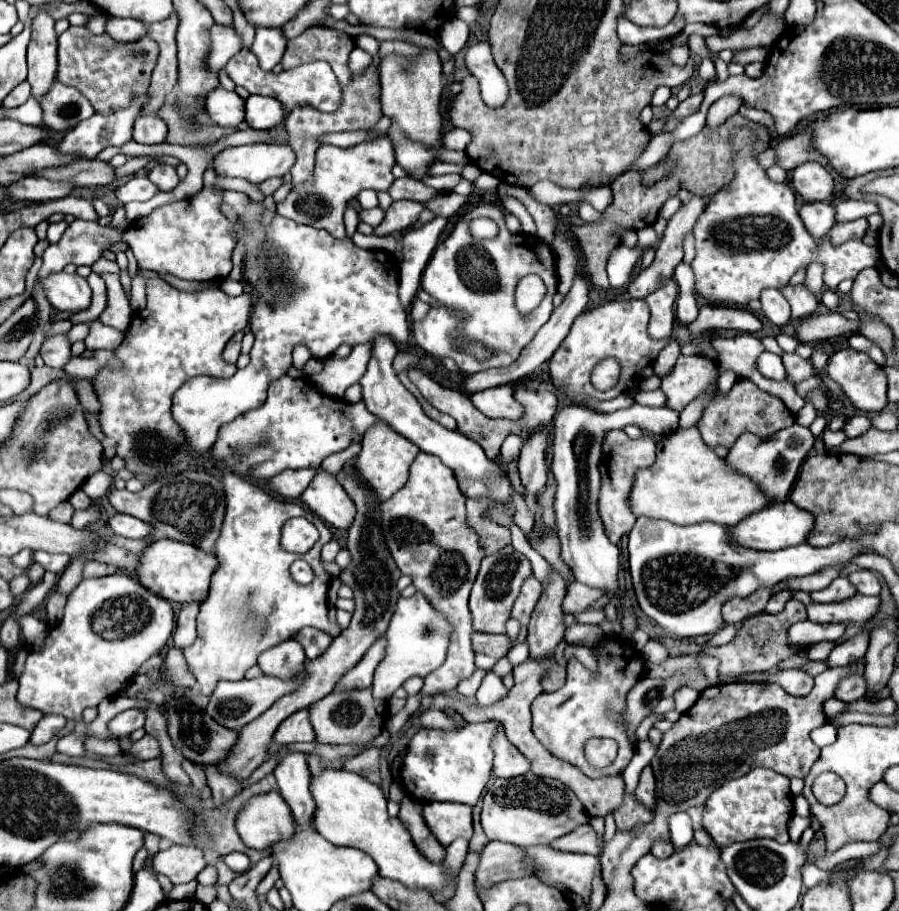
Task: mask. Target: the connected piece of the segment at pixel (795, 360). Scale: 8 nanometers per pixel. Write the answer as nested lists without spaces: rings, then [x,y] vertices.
[[[787,352],[781,358],[783,358],[783,364],[785,364],[785,368],[787,368],[793,384],[797,384],[797,382],[801,382],[801,380],[805,380],[805,378],[809,378],[809,376],[815,374],[811,360],[803,360],[801,356],[787,354]]]

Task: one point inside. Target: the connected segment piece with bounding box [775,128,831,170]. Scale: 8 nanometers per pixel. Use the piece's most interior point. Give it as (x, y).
(793, 150)

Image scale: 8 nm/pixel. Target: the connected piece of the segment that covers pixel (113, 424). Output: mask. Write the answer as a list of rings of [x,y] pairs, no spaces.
[[[149,278],[147,280],[147,306],[141,312],[133,312],[127,338],[121,342],[121,346],[115,350],[115,358],[119,360],[119,368],[103,368],[95,378],[91,378],[93,390],[101,402],[99,408],[99,424],[101,432],[115,440],[117,444],[117,456],[125,460],[125,468],[137,476],[145,478],[147,482],[163,478],[167,472],[173,470],[173,466],[189,456],[187,440],[181,430],[181,426],[171,416],[171,398],[185,380],[193,376],[219,376],[229,378],[237,372],[235,364],[227,364],[221,356],[225,344],[231,340],[231,336],[239,330],[243,330],[249,324],[249,314],[255,304],[255,292],[247,290],[241,296],[227,296],[219,288],[205,288],[197,292],[183,292],[161,278]]]

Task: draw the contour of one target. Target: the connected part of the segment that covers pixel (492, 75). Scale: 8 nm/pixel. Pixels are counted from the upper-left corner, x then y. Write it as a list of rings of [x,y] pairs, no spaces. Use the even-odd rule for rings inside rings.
[[[477,42],[469,46],[465,54],[465,64],[471,74],[481,84],[481,98],[491,108],[501,108],[509,98],[509,86],[503,72],[497,68],[491,48],[487,42]]]

